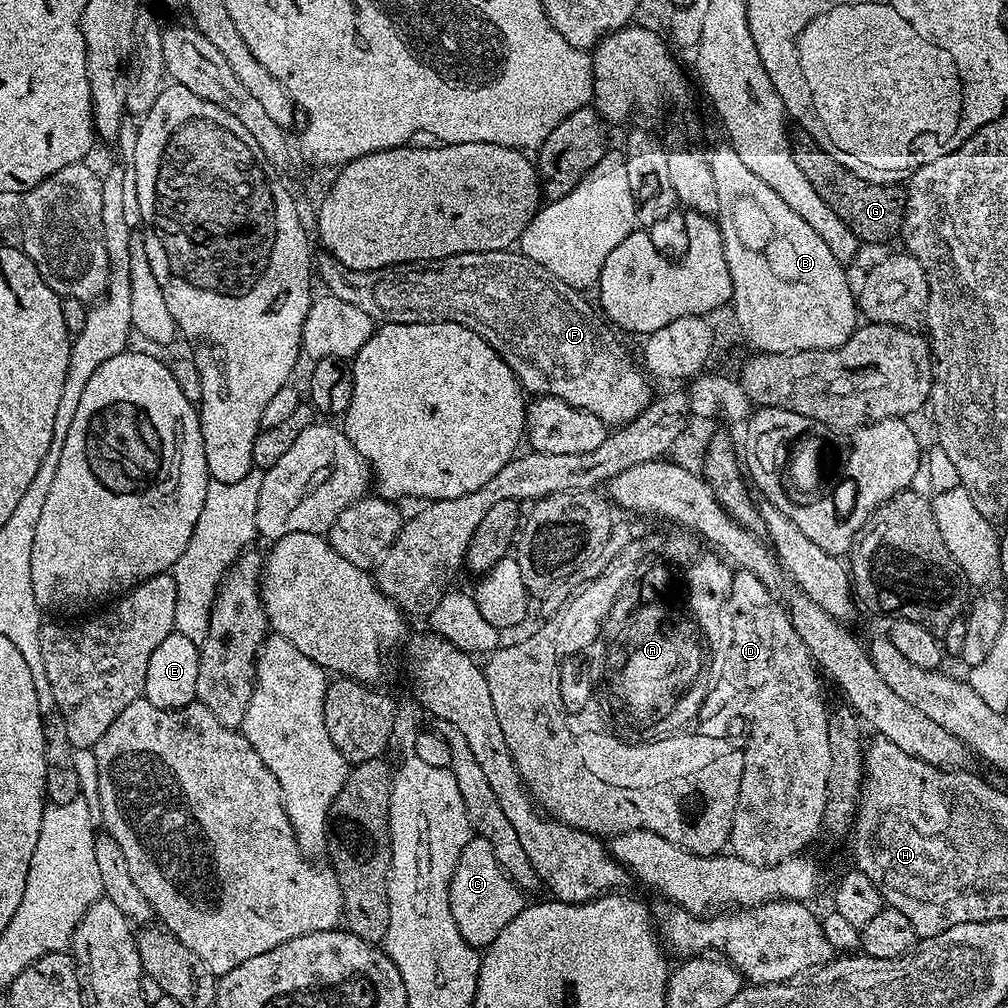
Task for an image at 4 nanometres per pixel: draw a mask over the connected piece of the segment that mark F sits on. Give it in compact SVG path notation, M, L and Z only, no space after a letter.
M519 250L467 252L466 254L454 254L450 258L442 258L441 260L419 260L417 264L391 264L378 270L350 270L346 266L342 266L342 262L338 262L338 258L320 254L315 257L314 272L319 283L321 280L328 287L325 289L331 295L342 298L342 302L350 302L350 306L358 306L358 310L370 314L370 318L380 324L441 324L442 322L450 322L474 330L474 334L478 334L478 338L485 340L502 357L506 366L510 366L510 370L516 375L516 380L525 393L531 394L533 392L531 395L536 398L541 396L558 398L578 410L586 410L590 414L594 414L594 418L598 418L605 426L628 424L634 418L641 416L654 399L654 391L652 392L651 386L644 381L645 373L641 371L638 364L638 369L636 369L635 362L628 357L627 350L620 345L619 338L621 339L621 337L609 327L605 317L594 307L593 301L591 304L584 297L587 295L583 291L566 286L566 282L554 278L554 274L550 274L550 270L538 266L538 262L530 262L530 258L526 258Z

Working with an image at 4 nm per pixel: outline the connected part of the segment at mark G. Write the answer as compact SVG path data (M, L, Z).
M797 127L791 133L794 162L798 162L798 170L806 174L810 186L818 190L818 198L846 222L846 226L856 235L857 241L868 244L884 244L887 240L896 240L900 235L900 227L904 221L907 191L899 183L871 184L868 180L858 178L846 166L842 166L826 150L818 146L818 142L805 128Z

